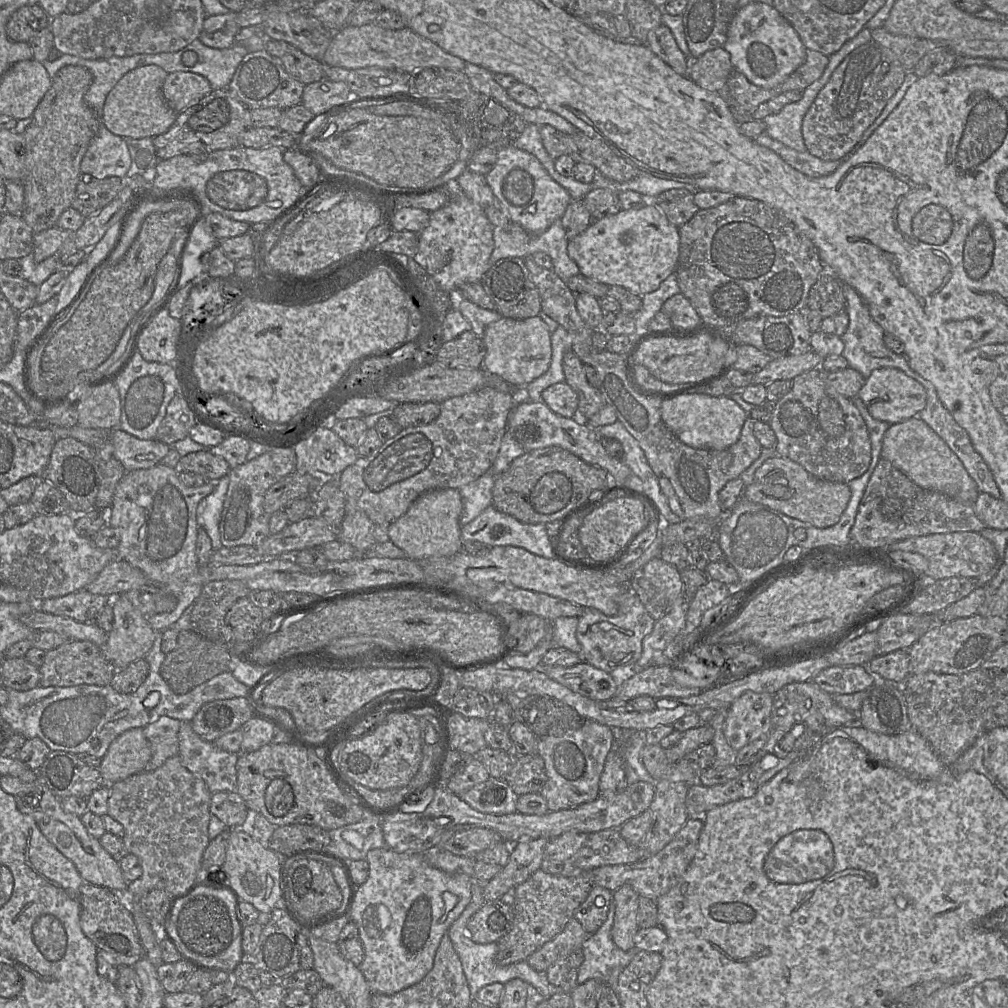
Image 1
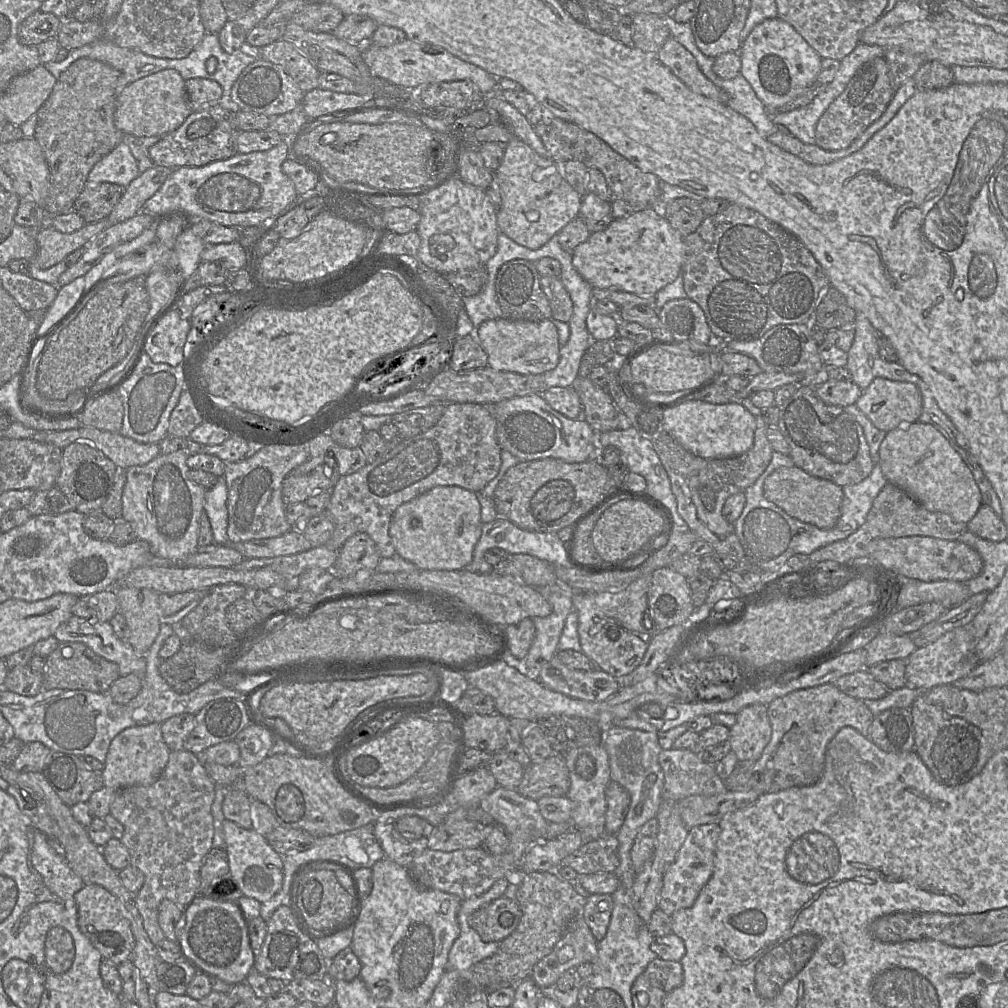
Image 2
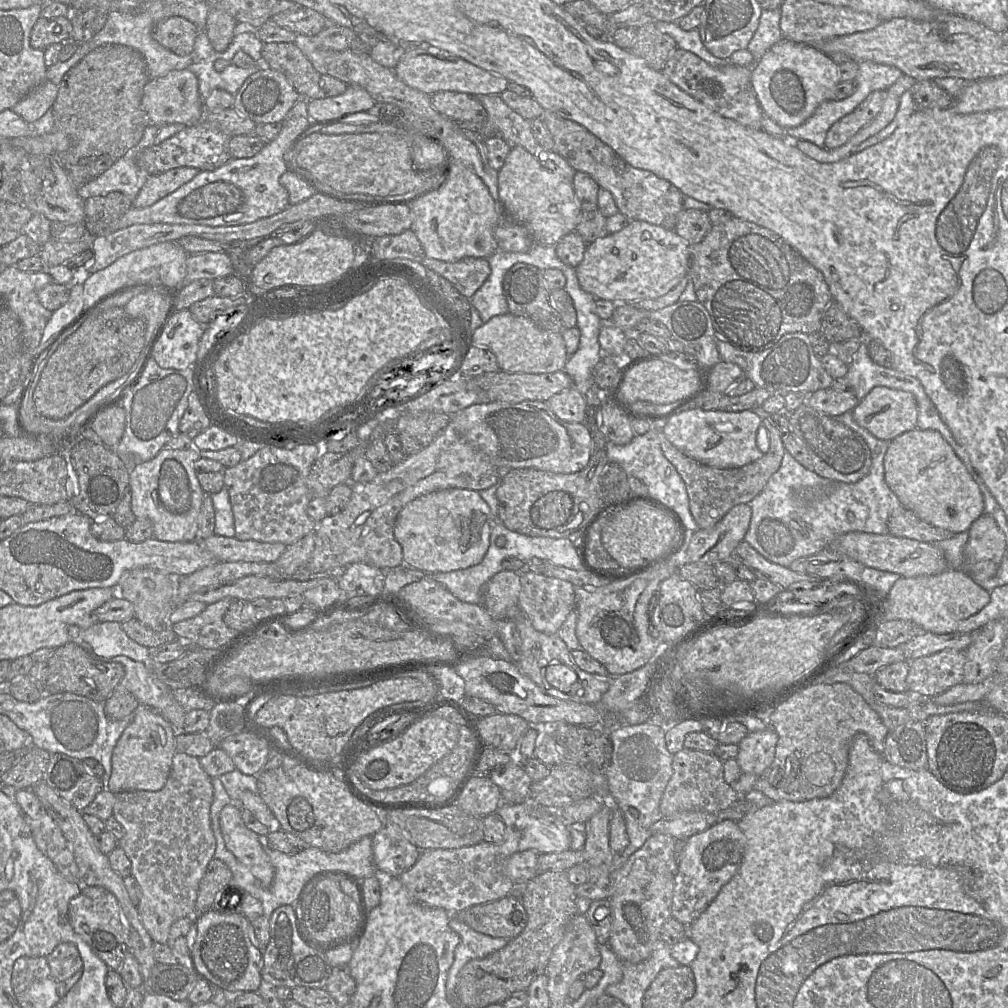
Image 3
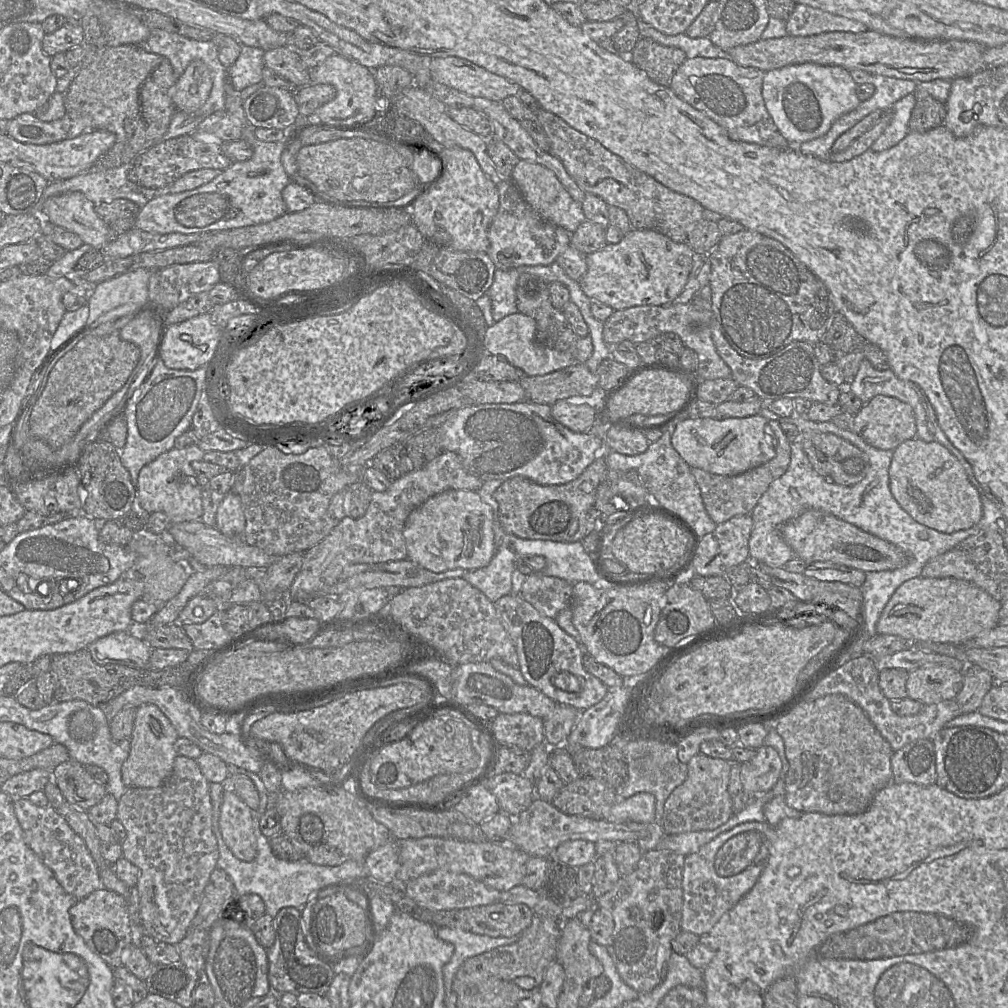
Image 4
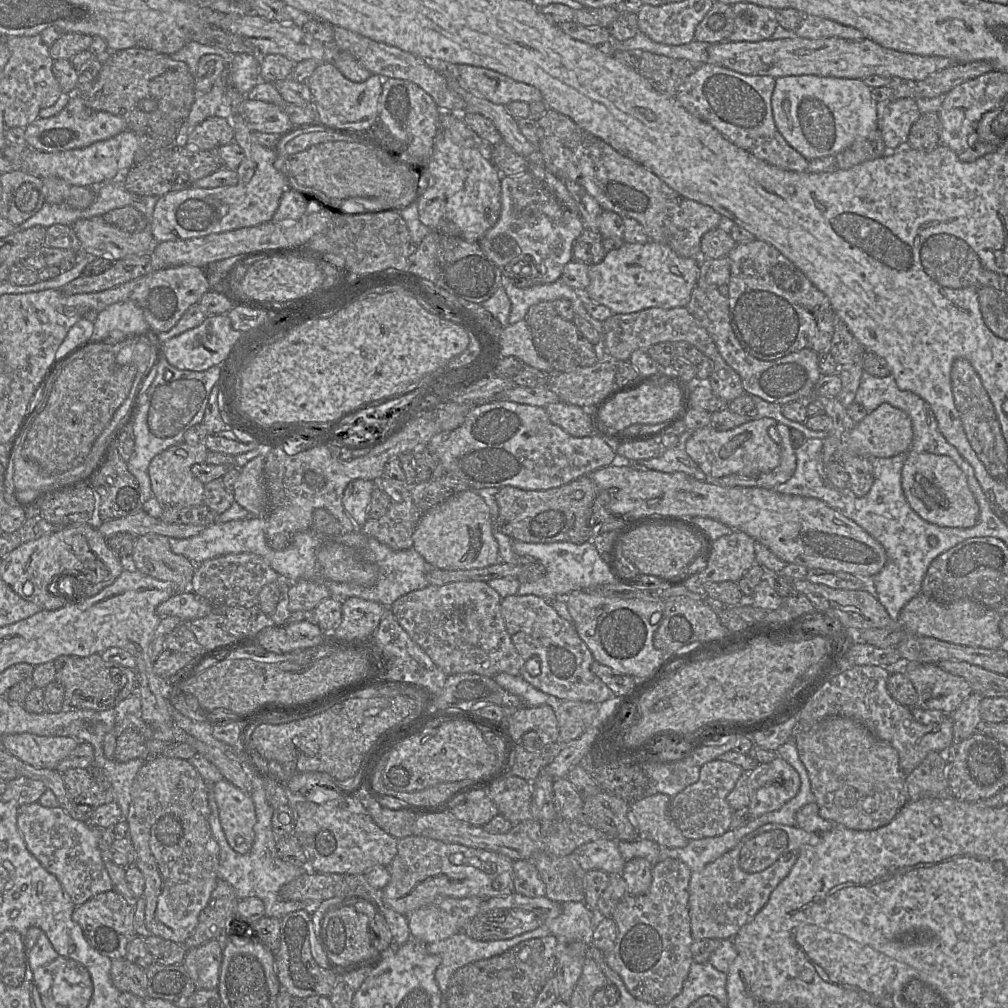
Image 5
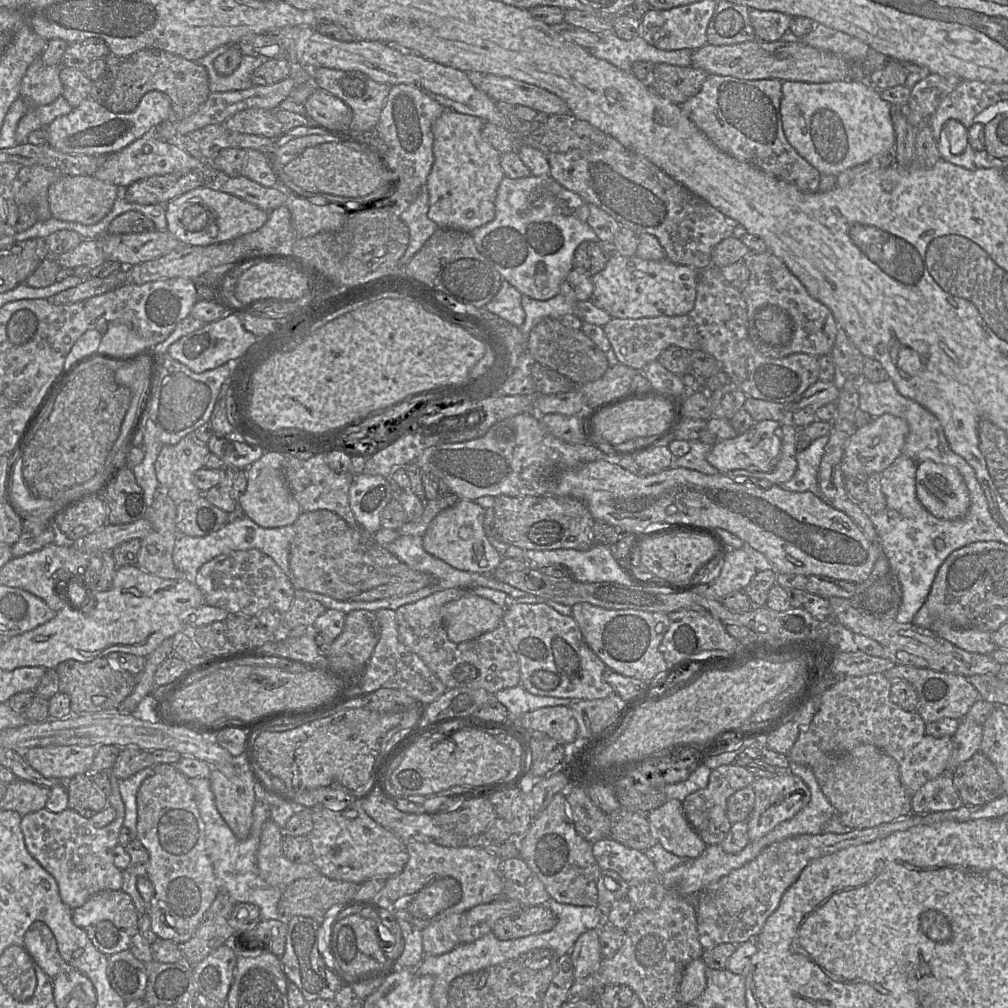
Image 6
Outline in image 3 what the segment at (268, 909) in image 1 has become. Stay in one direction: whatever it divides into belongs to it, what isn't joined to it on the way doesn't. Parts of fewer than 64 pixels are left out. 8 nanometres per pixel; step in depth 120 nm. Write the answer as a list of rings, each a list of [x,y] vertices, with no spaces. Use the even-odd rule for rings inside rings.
[[[231,802],[221,810],[222,837],[226,848],[249,868],[258,886],[268,888],[273,882],[275,869],[261,844],[261,837],[245,826],[240,808],[239,803]]]

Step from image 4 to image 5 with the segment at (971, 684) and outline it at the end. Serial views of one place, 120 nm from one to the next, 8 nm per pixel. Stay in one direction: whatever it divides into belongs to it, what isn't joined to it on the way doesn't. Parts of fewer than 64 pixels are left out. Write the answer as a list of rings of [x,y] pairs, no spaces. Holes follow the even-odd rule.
[[[971,693],[951,715],[953,724],[953,743],[959,743],[976,732],[980,723],[979,706],[982,697]]]

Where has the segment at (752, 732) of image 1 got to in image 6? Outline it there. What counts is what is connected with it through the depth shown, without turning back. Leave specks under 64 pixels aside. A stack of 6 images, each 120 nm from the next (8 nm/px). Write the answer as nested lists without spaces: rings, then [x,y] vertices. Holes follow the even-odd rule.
[[[785,774],[774,778],[756,777],[752,783],[755,792],[754,808],[749,816],[748,837],[755,841],[772,831],[779,823],[791,819],[811,798],[807,785],[798,776]]]

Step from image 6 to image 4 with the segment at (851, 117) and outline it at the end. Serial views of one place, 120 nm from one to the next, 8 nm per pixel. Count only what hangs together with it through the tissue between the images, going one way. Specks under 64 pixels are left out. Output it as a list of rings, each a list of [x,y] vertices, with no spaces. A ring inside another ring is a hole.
[[[803,63],[765,72],[762,97],[779,132],[789,142],[802,143],[825,135],[835,120],[858,107],[861,101],[856,95],[856,87],[857,83],[852,79],[850,72],[841,66]]]

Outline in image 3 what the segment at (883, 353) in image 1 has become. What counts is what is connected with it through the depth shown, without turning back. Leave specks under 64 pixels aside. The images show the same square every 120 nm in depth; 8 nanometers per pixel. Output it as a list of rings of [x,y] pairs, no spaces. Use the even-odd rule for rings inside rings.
[[[867,337],[861,340],[846,375],[849,387],[854,390],[857,398],[861,401],[876,386],[885,386],[911,393],[916,398],[918,405],[917,428],[939,432],[953,448],[954,443],[947,430],[941,424],[927,418],[928,401],[925,400],[920,381],[895,368],[885,368],[876,364],[869,355],[868,340]]]

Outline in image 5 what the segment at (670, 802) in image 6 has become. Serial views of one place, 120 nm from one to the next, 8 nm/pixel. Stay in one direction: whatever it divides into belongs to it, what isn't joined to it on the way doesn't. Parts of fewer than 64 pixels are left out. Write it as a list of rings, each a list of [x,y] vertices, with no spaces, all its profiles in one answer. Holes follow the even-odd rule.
[[[656,793],[629,803],[628,818],[640,838],[652,840],[659,846],[683,848],[690,840],[672,819],[670,801],[668,795]]]

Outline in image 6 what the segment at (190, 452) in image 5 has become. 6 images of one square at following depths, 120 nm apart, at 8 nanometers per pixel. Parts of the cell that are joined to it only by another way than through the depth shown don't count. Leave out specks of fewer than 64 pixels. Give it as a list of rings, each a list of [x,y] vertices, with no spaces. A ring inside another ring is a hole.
[[[193,433],[177,444],[165,445],[155,462],[157,480],[175,502],[198,499],[202,492],[193,482],[194,473],[204,468],[210,450],[207,445],[195,442]]]

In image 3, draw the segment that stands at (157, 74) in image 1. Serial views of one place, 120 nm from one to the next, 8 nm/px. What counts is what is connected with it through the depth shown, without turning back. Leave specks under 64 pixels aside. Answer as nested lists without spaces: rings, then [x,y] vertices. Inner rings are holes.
[[[187,69],[172,70],[163,76],[151,78],[144,87],[141,107],[147,114],[150,124],[189,125],[202,120],[205,115],[198,78]]]

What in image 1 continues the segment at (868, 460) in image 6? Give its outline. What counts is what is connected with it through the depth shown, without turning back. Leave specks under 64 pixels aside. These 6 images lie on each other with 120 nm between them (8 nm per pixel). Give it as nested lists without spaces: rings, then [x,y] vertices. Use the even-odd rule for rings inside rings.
[[[879,368],[872,371],[865,380],[858,396],[864,402],[873,418],[891,424],[917,417],[927,401],[925,388],[916,380],[897,368]]]

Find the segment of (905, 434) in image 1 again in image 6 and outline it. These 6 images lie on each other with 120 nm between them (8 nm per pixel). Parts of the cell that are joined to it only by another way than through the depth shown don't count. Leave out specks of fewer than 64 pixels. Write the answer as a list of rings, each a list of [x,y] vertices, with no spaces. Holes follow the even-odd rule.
[[[931,460],[917,465],[916,495],[929,513],[943,520],[961,519],[970,508],[969,491],[961,473]]]

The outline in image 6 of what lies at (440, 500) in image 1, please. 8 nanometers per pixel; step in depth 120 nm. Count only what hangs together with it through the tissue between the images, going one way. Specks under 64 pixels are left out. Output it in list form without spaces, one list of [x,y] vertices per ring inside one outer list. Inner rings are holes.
[[[459,499],[431,521],[423,535],[423,548],[458,570],[475,573],[493,572],[502,557],[486,536],[484,516],[484,509],[476,501]]]

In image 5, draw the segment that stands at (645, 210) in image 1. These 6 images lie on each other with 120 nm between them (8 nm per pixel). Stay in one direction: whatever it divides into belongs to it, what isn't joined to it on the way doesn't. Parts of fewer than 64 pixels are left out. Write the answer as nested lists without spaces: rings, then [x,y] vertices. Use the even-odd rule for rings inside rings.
[[[648,241],[647,243],[626,243],[618,249],[606,253],[604,259],[589,266],[589,285],[584,296],[608,307],[613,314],[628,314],[647,308],[686,307],[699,276],[699,258],[684,258],[677,255],[669,246]]]

